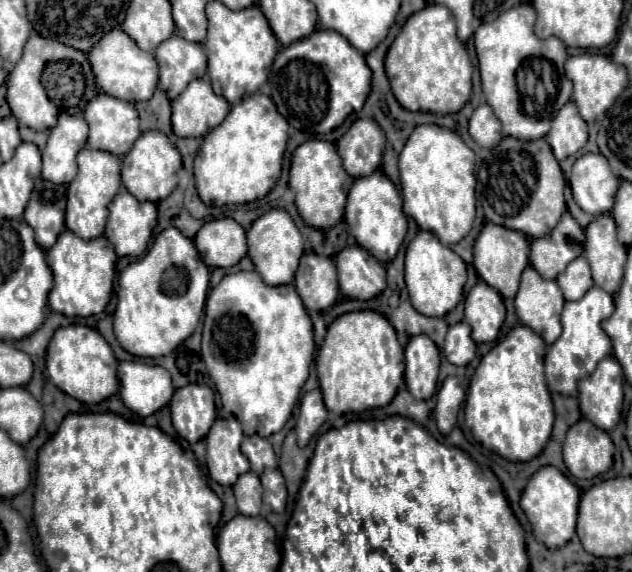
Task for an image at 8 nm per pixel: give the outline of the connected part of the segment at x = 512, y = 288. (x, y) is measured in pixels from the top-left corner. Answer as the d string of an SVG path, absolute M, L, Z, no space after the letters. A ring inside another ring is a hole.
M486 223L474 243L474 269L490 287L494 287L502 297L514 297L518 291L520 275L528 267L528 239L520 231Z

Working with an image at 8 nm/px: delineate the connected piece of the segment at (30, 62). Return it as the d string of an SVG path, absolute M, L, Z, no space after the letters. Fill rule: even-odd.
M32 35L28 39L28 43L24 45L24 55L22 55L20 63L16 63L16 67L10 71L10 75L6 79L6 87L8 87L6 101L12 109L12 115L18 119L18 123L32 127L36 131L52 129L58 121L58 107L48 99L48 95L44 93L44 87L40 83L40 75L42 75L42 69L46 65L44 51L46 51L48 43L50 43L50 39L44 39L40 35Z

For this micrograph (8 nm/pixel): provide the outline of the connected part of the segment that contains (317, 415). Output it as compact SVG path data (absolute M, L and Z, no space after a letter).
M320 389L308 391L302 397L300 417L298 417L298 423L296 423L296 435L298 435L298 445L300 447L308 445L308 441L316 435L316 431L326 421L326 417L328 417L328 411L326 411L326 407L322 403Z

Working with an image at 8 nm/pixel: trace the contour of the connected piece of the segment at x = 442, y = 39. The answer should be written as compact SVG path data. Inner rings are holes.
M428 3L410 15L388 49L386 75L398 103L408 111L456 113L472 93L472 63L464 43L456 37L456 21L448 7Z

